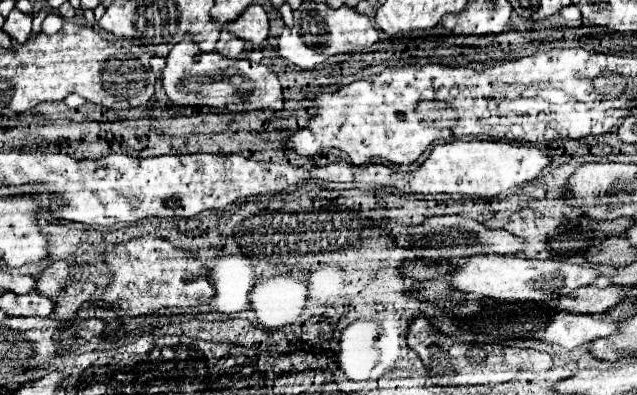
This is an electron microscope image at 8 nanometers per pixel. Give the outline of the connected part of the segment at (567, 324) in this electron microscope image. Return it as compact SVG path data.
M554 313L550 323L534 331L532 337L546 343L556 343L564 349L576 349L598 337L608 337L618 329L618 325L606 315L570 315Z

